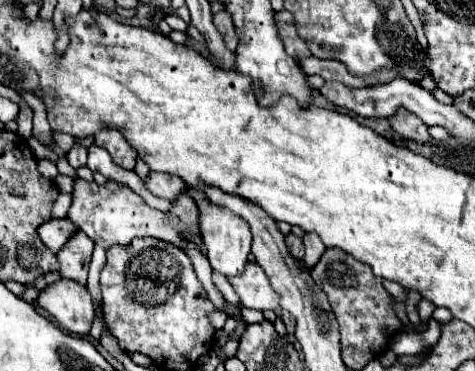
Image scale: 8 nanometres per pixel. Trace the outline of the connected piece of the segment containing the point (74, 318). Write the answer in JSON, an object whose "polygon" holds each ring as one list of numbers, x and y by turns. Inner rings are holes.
{"polygon":[[59,278,39,292,37,304,45,308,63,330,79,336,89,334,95,308,89,290,79,282]]}

